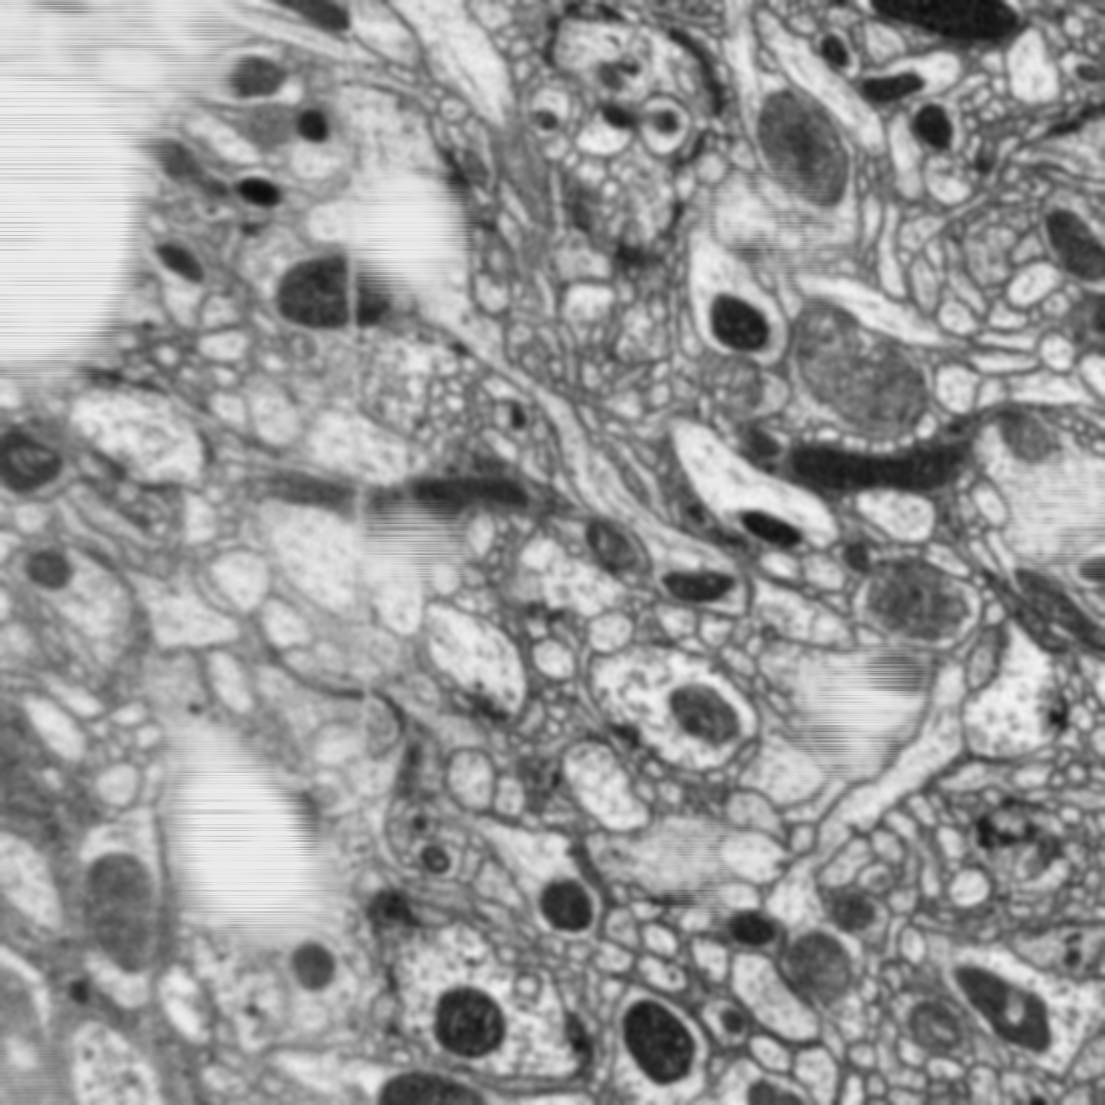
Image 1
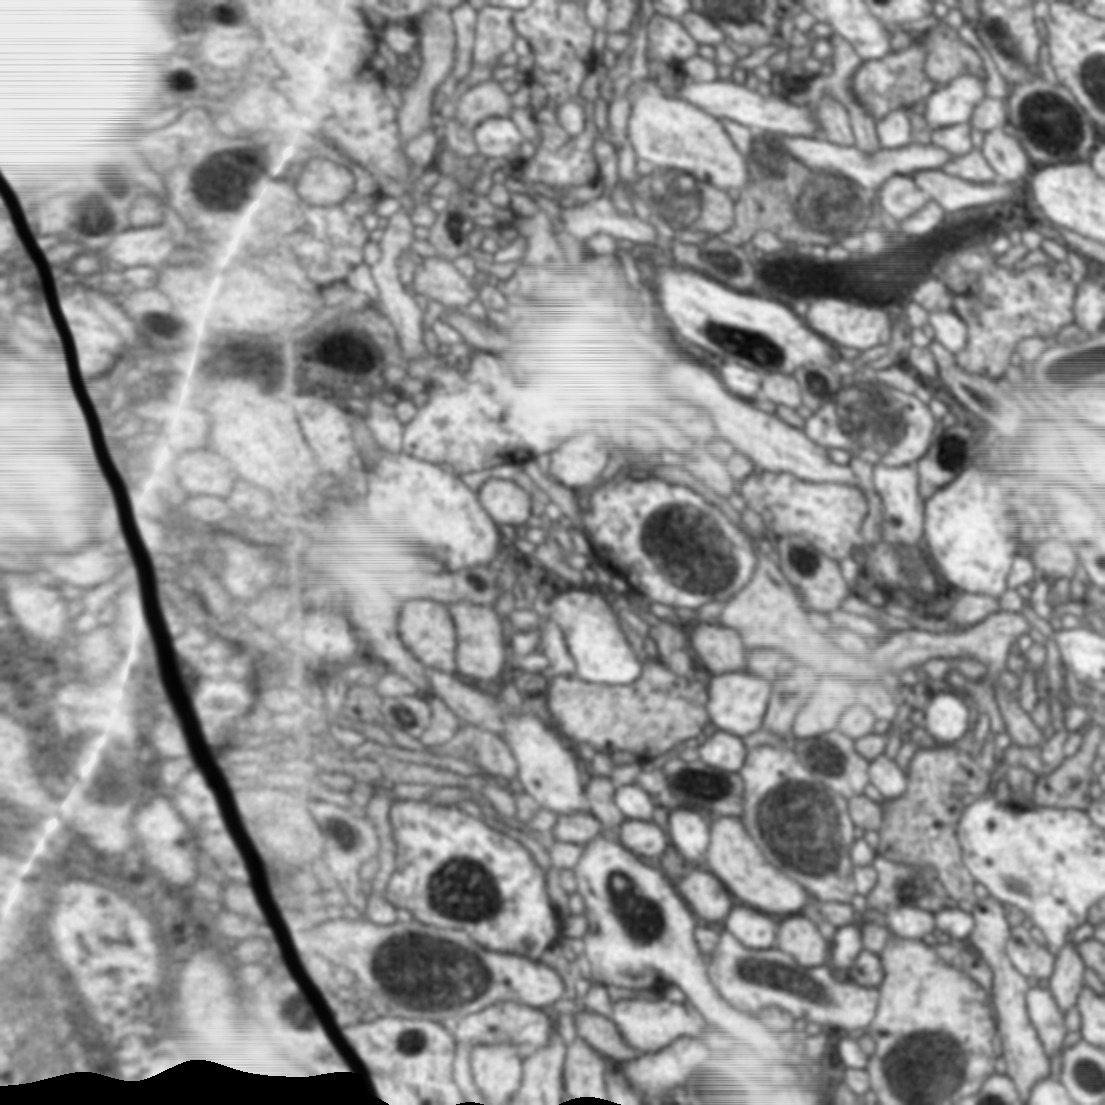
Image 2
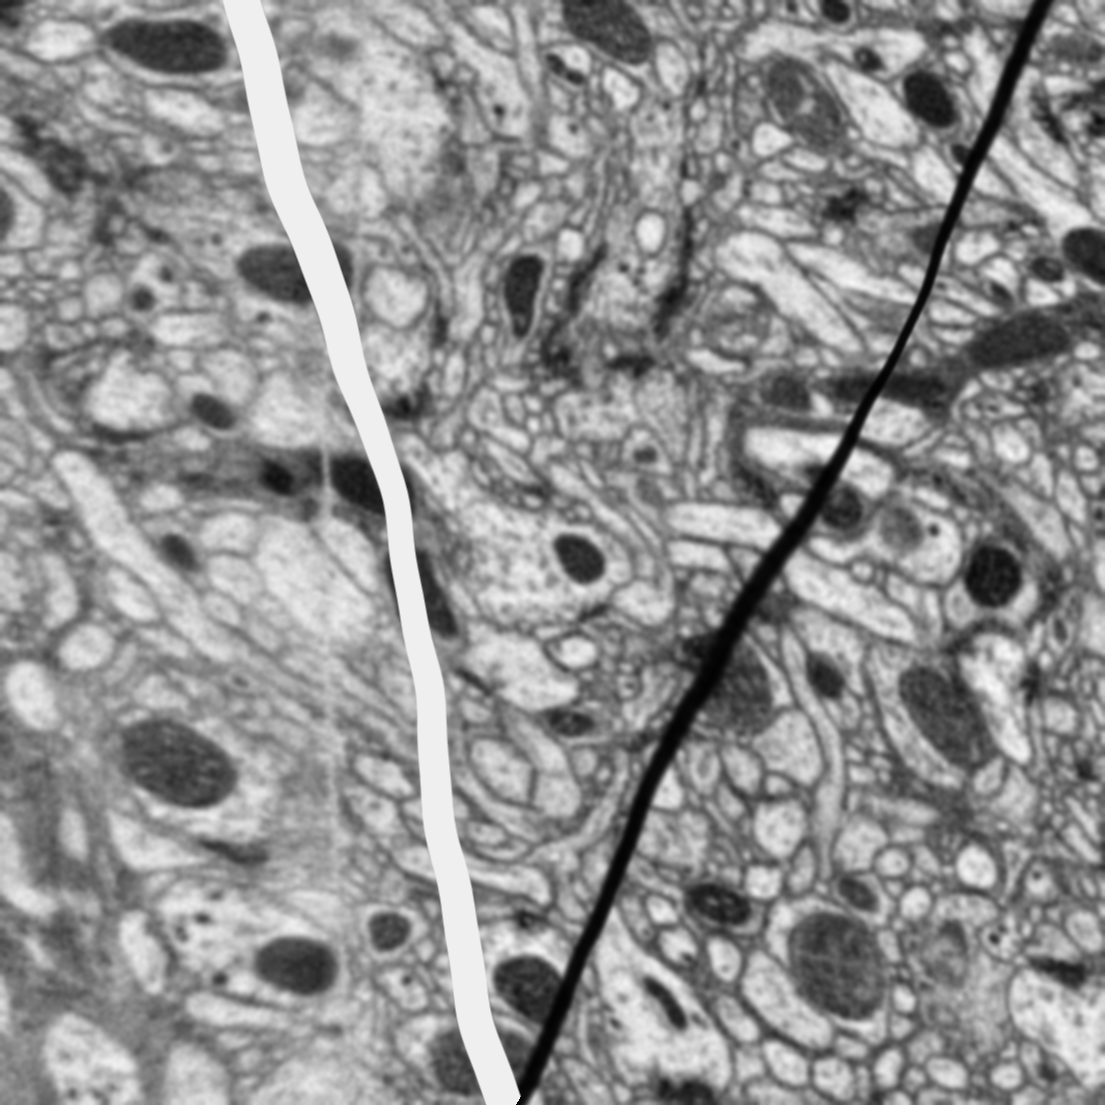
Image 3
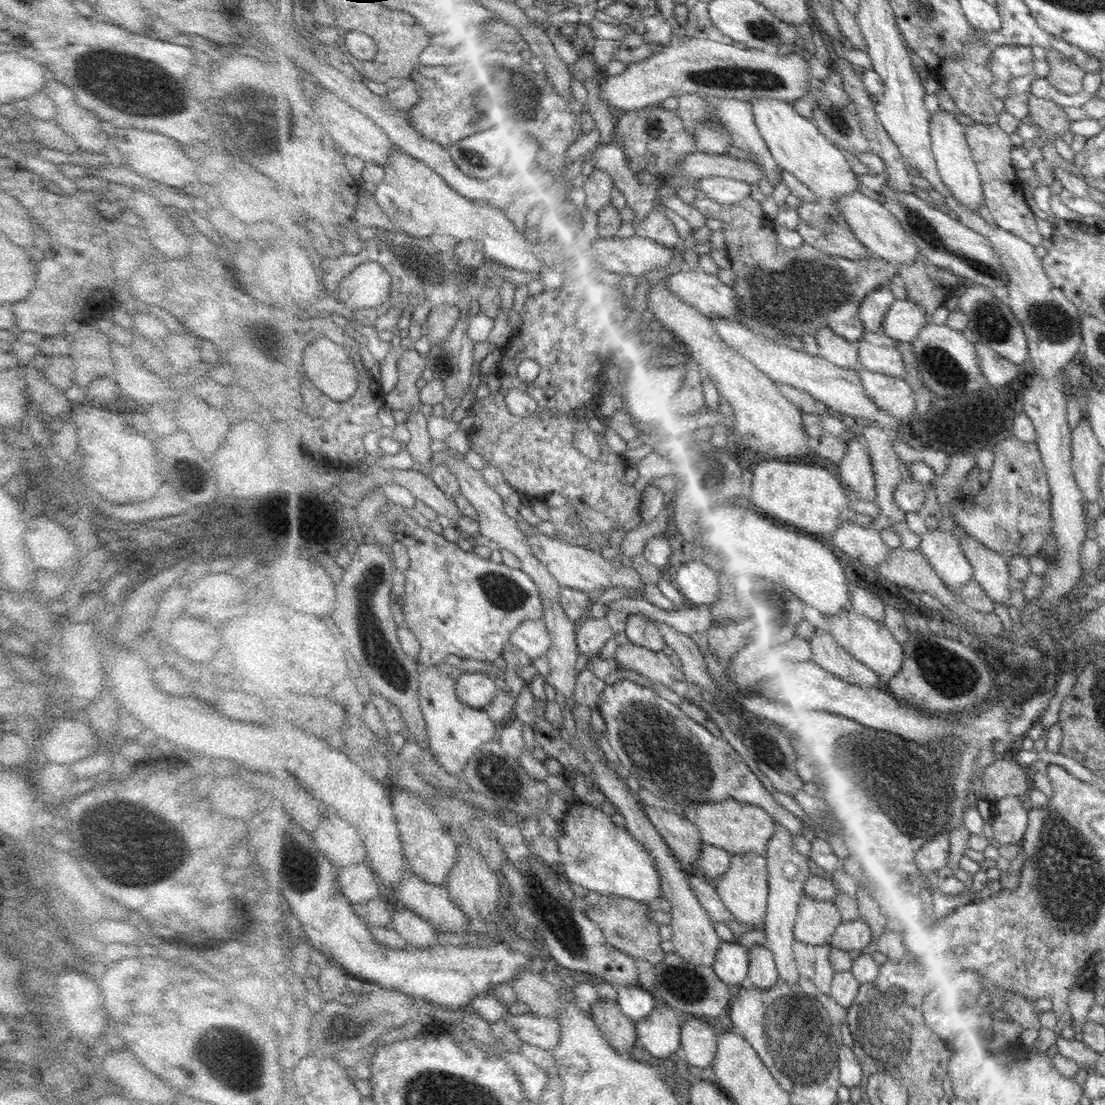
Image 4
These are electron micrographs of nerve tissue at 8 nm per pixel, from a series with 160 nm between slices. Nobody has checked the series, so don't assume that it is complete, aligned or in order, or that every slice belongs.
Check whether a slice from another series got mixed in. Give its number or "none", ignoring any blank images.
none

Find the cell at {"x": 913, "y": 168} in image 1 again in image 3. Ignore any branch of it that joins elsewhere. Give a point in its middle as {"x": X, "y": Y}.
{"x": 927, "y": 168}

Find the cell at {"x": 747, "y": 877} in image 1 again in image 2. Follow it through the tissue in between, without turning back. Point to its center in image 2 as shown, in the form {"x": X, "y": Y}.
{"x": 738, "y": 702}

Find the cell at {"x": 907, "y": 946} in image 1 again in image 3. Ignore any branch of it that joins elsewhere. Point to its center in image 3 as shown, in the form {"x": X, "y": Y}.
{"x": 917, "y": 904}

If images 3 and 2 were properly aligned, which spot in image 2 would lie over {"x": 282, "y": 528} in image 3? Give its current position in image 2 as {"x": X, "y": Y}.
{"x": 247, "y": 408}

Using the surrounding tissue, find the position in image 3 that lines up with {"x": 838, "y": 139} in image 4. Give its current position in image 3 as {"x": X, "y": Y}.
{"x": 925, "y": 113}

